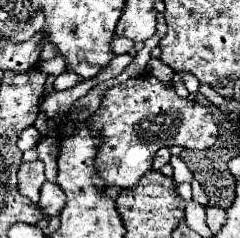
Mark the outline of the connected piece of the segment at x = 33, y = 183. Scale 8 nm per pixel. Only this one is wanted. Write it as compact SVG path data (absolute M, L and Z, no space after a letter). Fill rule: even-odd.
M41 160L23 162L19 168L19 192L31 202L39 202L39 192L45 182L45 166Z

